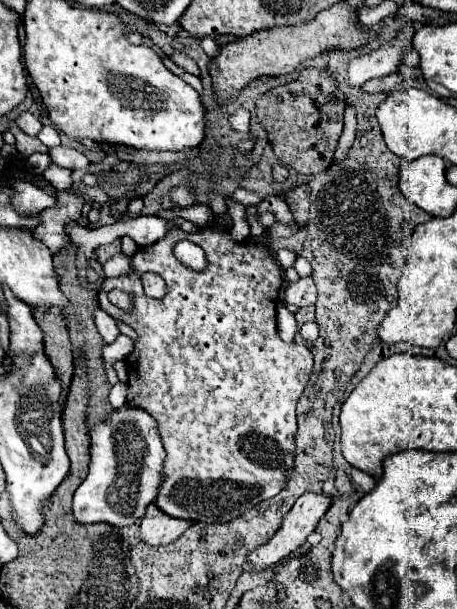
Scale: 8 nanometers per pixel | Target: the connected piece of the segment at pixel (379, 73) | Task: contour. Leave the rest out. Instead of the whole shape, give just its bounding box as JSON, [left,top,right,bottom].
[346,24,414,88]

